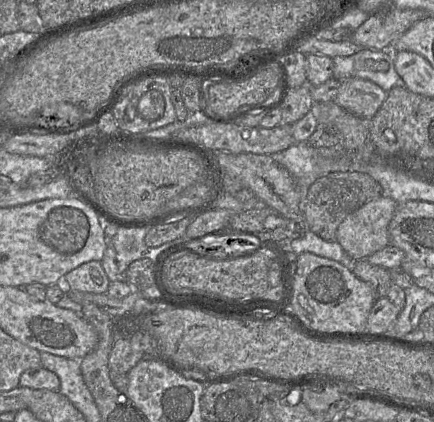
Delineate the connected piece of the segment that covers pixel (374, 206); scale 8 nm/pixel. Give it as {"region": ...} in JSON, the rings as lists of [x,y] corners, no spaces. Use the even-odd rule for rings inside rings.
{"region":[[[380,196],[350,213],[338,226],[336,241],[355,260],[367,259],[370,255],[389,245],[388,226],[398,203],[388,196]]]}

